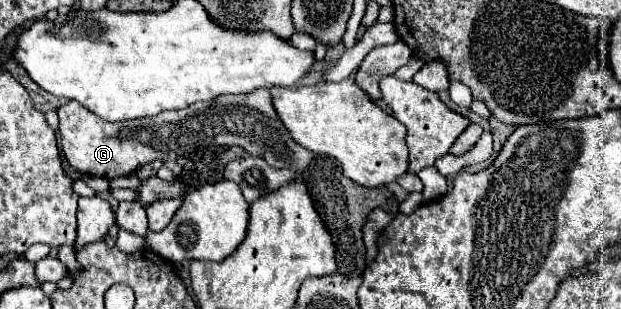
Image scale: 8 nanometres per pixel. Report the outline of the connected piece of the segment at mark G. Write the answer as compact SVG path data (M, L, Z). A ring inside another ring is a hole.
M258 89L246 95L218 95L212 101L206 103L194 103L182 111L166 111L162 115L146 117L146 119L132 119L132 121L104 121L92 111L88 111L84 105L78 101L68 101L58 109L60 117L60 145L62 153L66 155L68 163L84 173L84 175L96 175L96 177L106 177L106 179L116 179L124 175L132 175L138 167L152 163L154 159L168 161L168 159L178 159L178 157L188 157L200 147L242 147L250 155L262 157L270 167L276 169L290 169L294 173L302 173L308 169L308 165L314 159L314 153L298 145L294 139L290 139L288 129L280 121L274 105L272 105L272 95L270 89Z

